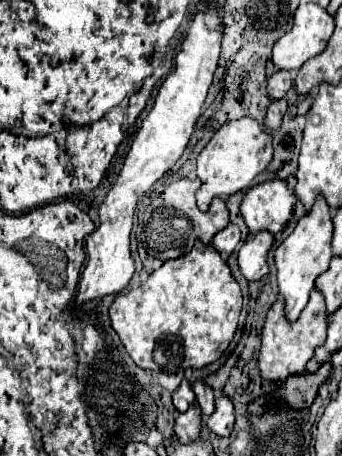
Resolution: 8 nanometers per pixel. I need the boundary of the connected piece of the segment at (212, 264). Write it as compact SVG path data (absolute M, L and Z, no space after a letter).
M195 242L189 254L163 262L163 266L155 270L139 288L119 294L109 306L111 328L117 332L131 360L143 370L167 374L175 374L185 368L203 368L219 360L235 336L239 312L241 312L239 284L231 276L231 270L221 260L219 252L213 246L201 242Z

